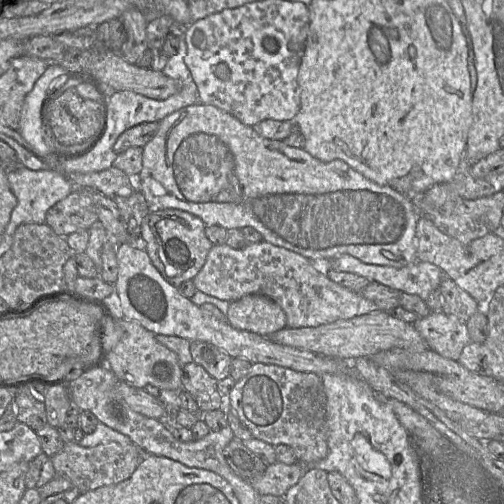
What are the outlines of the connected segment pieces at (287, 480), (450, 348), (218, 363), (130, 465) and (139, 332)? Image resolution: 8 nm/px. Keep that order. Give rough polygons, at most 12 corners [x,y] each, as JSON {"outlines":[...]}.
{"outlines":[[[275,462],[250,481],[260,495],[283,497],[305,471]],[[443,311],[413,325],[429,349],[458,361],[466,322]],[[190,341],[193,361],[217,381],[232,357],[208,342]],[[66,443],[56,476],[81,493],[128,479],[146,453],[134,444]],[[110,312],[105,364],[130,386],[182,388],[177,355],[155,334]]]}

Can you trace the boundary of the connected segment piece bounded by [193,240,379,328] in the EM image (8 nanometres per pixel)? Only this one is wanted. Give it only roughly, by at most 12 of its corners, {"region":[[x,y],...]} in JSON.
{"region":[[265,240],[213,245],[193,282],[280,305],[289,328],[379,310],[324,266]]}

